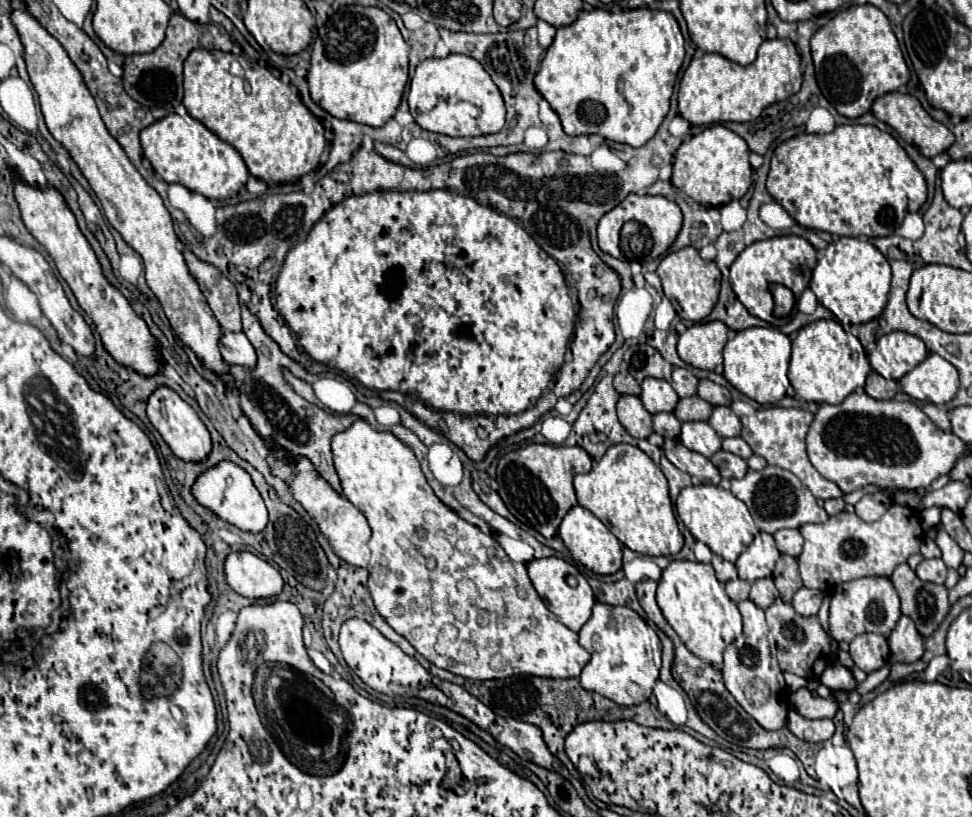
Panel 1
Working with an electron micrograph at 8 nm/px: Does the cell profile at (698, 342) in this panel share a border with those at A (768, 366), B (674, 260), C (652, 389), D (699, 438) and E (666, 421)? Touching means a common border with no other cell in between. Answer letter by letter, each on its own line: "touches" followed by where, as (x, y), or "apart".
A: touches (722, 353)
B: touches (696, 322)
C: apart
D: apart
E: apart

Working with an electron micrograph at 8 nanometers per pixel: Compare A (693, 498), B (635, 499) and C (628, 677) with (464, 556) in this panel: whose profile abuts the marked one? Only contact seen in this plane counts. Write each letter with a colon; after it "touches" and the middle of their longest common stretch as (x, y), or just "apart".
A: apart
B: apart
C: touches (586, 651)

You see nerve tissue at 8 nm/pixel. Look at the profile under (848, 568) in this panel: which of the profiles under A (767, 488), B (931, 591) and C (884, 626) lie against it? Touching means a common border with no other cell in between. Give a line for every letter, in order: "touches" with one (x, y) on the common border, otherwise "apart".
A: touches (813, 523)
B: touches (896, 566)
C: touches (858, 577)

